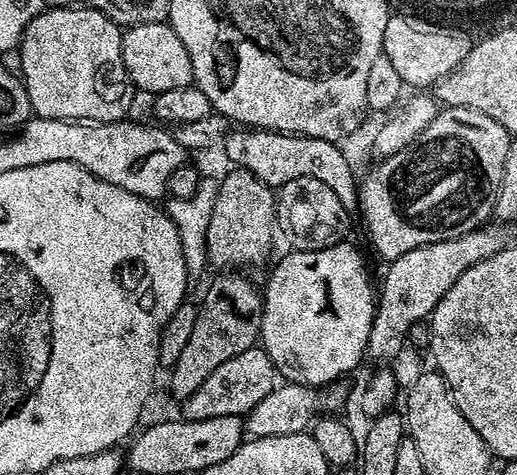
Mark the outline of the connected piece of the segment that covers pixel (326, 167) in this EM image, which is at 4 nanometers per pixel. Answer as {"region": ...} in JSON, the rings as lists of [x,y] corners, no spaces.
{"region":[[[232,129],[224,136],[223,147],[224,155],[232,162],[233,168],[254,173],[254,177],[261,179],[267,187],[279,189],[284,183],[303,175],[314,177],[315,180],[322,181],[334,189],[349,213],[359,212],[360,188],[357,172],[346,163],[346,157],[335,143],[295,133],[277,133],[263,129]]]}

